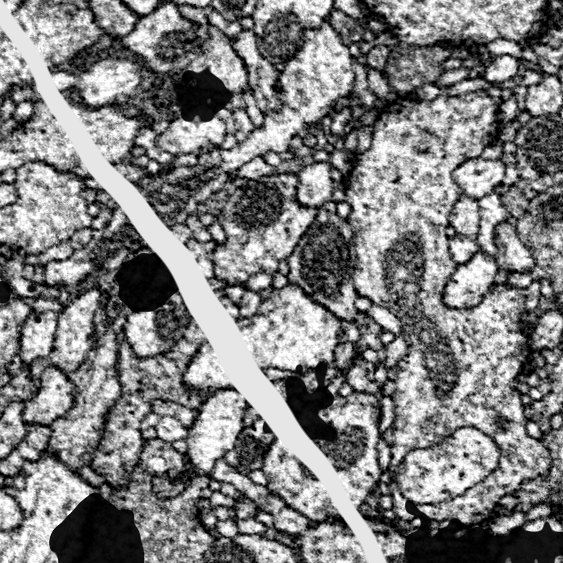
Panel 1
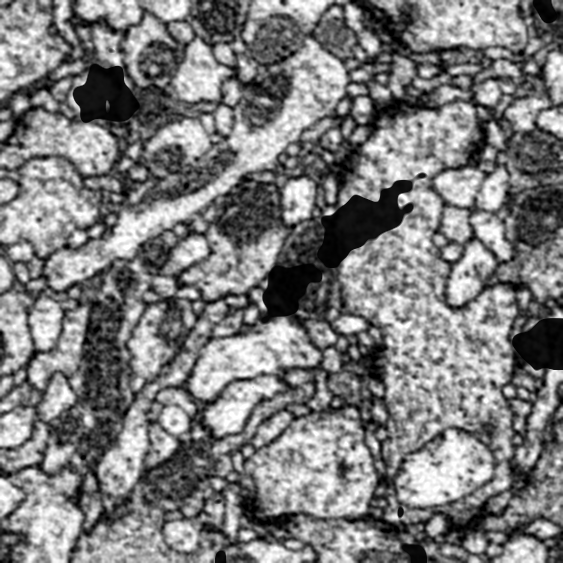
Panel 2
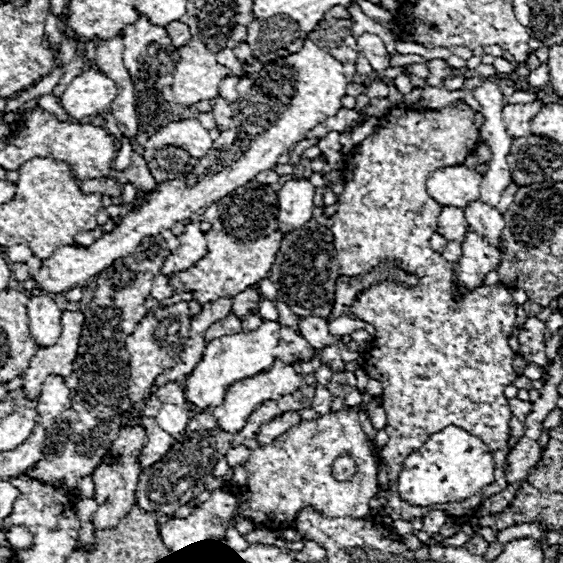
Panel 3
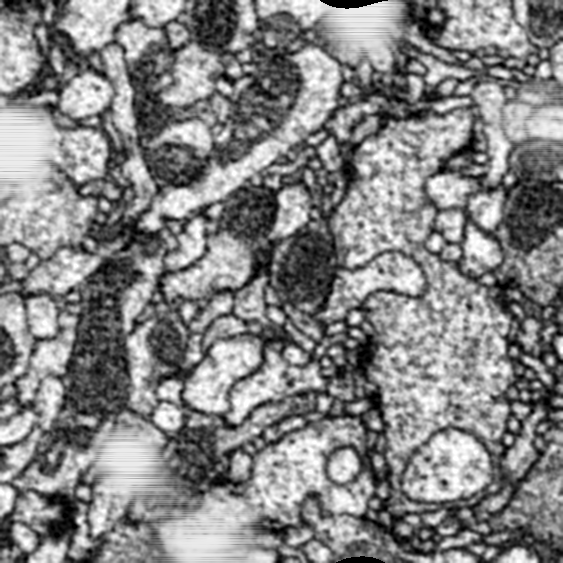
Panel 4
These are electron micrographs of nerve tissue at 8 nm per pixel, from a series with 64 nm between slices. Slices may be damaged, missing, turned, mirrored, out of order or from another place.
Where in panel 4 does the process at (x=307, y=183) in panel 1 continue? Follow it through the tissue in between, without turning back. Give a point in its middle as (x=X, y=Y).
(x=293, y=201)

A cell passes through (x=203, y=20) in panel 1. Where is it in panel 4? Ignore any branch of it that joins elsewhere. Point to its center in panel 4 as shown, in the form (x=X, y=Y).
(x=178, y=37)

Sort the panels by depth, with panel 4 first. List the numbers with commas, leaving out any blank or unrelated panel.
4, 3, 2, 1

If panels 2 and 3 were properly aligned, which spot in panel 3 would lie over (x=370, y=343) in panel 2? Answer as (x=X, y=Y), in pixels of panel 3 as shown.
(x=370, y=343)

